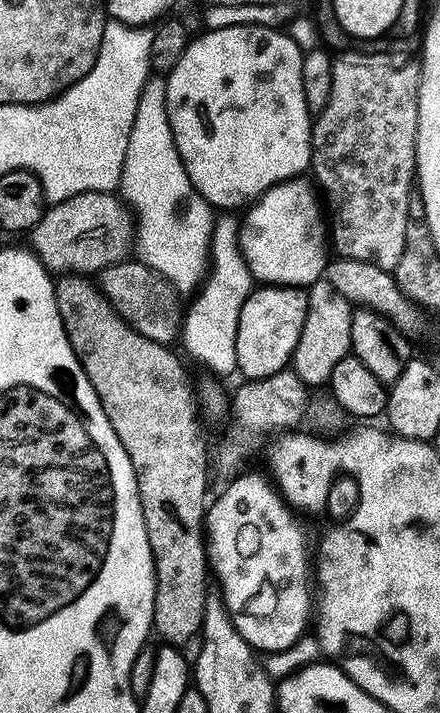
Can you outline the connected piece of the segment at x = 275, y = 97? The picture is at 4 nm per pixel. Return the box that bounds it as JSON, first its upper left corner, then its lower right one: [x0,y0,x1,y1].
[166,24,312,210]

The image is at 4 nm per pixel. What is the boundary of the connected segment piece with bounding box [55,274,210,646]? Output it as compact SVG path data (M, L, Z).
M64 274L55 281L56 305L58 314L64 323L64 329L68 335L70 346L86 374L90 378L90 386L94 386L94 394L98 394L98 402L102 402L102 410L106 410L106 418L110 418L110 426L114 426L114 434L118 434L118 442L126 450L130 462L134 466L134 474L138 482L138 494L140 495L140 505L142 506L142 518L146 526L146 538L150 542L152 551L152 561L154 562L154 574L156 575L156 589L154 590L154 618L152 626L155 635L161 636L163 643L168 646L185 646L197 639L202 628L202 618L206 610L206 598L210 594L207 580L210 580L210 565L208 562L208 550L206 547L206 499L204 495L208 492L208 476L210 480L210 448L204 445L204 432L200 429L200 416L202 409L198 403L198 392L192 388L192 380L188 377L188 372L184 369L184 364L172 353L173 349L166 344L159 344L134 330L122 319L114 310L114 306L100 293L99 287L92 284L87 275L84 274Z

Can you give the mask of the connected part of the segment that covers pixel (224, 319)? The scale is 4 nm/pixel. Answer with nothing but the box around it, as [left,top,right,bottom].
[181,213,254,374]

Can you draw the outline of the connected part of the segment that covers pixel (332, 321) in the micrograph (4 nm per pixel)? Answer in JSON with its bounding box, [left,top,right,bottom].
[290,278,354,386]

